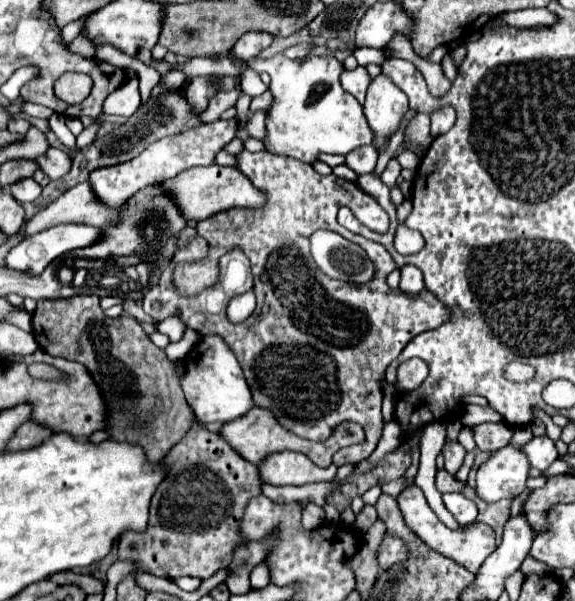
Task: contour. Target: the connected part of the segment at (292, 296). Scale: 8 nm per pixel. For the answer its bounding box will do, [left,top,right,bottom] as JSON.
[175,150,447,466]

